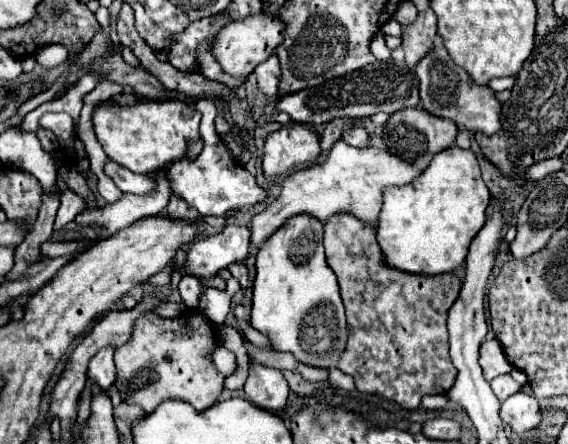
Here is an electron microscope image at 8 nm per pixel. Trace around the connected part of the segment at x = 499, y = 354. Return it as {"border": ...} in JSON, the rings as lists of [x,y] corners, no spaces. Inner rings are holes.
{"border":[[[491,339],[491,341],[485,341],[481,345],[481,357],[479,357],[479,363],[483,367],[483,375],[487,381],[499,377],[499,375],[505,375],[505,373],[511,373],[513,365],[509,365],[501,345]]]}

